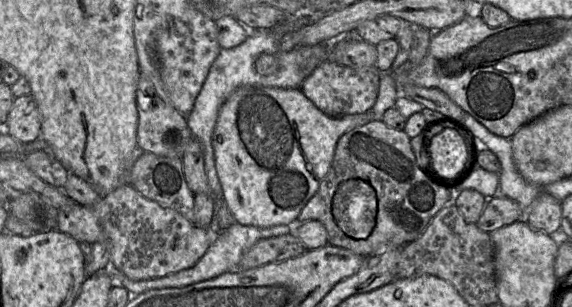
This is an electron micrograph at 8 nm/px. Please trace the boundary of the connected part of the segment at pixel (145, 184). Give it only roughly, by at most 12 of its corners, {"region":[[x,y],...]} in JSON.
{"region":[[144,151],[129,184],[194,221],[195,194],[180,157]]}

